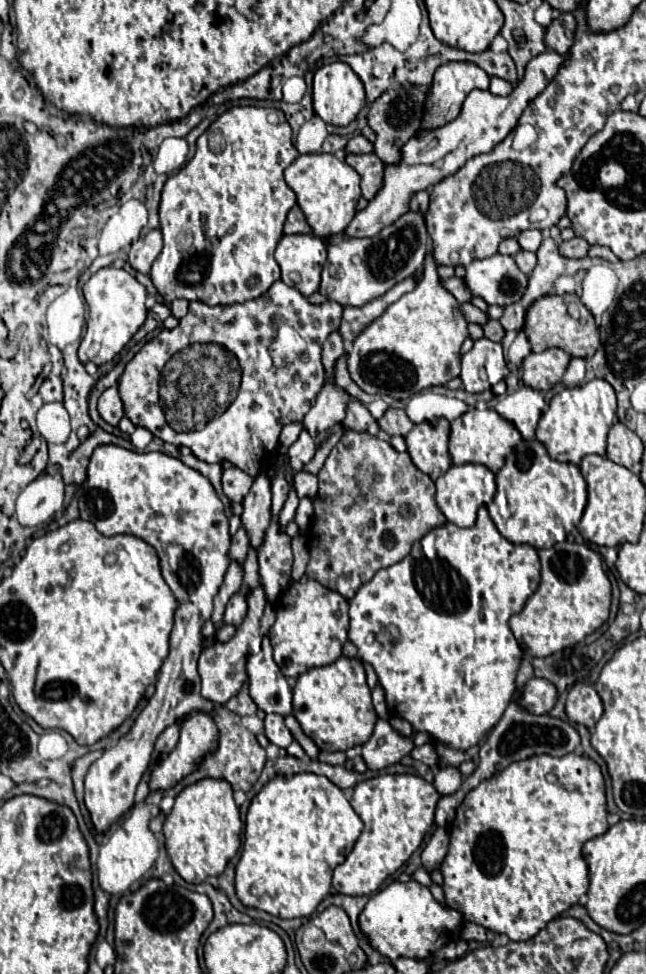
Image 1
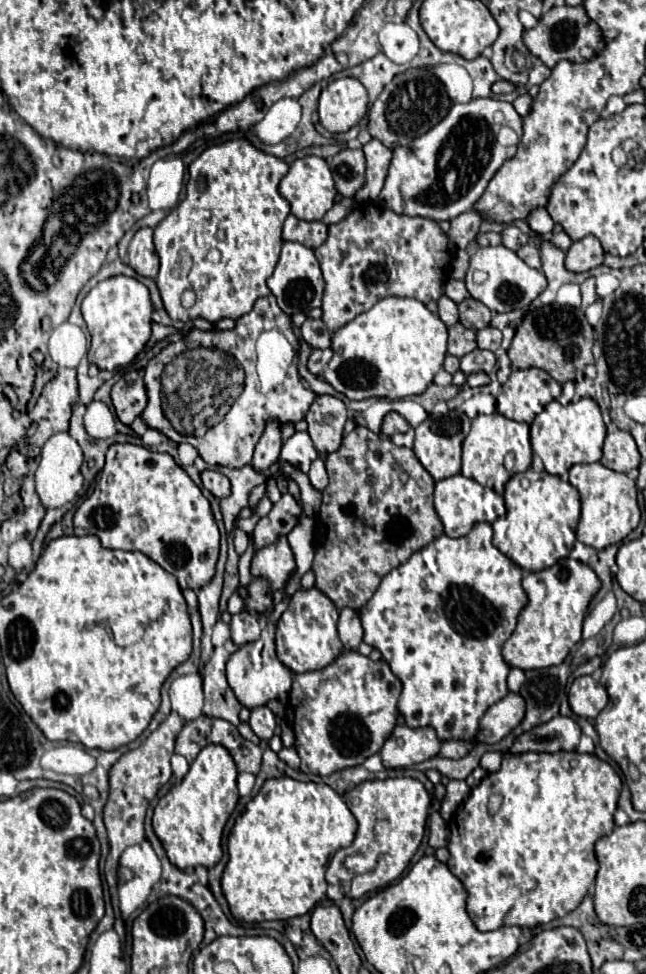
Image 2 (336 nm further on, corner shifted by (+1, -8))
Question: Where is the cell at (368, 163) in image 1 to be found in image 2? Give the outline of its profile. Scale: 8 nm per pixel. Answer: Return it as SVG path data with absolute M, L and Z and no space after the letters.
M362 148L340 150L330 160L330 170L332 170L334 182L336 182L336 190L342 196L352 198L354 192L362 186L362 176L366 170L366 160L364 160Z

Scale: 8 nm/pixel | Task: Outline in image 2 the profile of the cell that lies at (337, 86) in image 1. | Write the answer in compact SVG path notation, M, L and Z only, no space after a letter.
M338 78L330 82L320 94L320 124L332 134L348 132L366 116L366 110L368 94L356 78Z

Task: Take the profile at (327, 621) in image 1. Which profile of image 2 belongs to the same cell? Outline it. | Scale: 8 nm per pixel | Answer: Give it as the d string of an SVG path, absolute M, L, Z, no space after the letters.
M318 588L312 590L298 590L286 612L280 616L276 626L276 656L278 660L288 666L294 674L320 670L334 662L342 652L342 642L338 638L338 608L334 602L318 592Z

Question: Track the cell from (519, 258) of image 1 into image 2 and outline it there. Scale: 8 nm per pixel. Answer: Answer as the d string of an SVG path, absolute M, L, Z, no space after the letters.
M534 242L524 244L522 248L518 248L518 256L532 268L540 268L540 250Z

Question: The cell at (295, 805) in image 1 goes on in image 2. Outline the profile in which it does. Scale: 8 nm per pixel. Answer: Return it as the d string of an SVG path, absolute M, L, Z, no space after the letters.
M288 776L270 778L262 784L260 792L246 804L244 814L234 822L228 836L228 864L222 874L222 892L228 900L230 912L242 922L288 920L302 916L326 896L328 884L324 880L326 864L338 848L350 846L356 832L356 820L340 794L328 784L298 782Z

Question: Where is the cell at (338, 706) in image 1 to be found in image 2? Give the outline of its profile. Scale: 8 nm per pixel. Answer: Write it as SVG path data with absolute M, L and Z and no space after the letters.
M346 650L346 652L342 652L332 664L328 664L328 666L322 668L322 670L296 674L296 676L294 676L294 682L292 682L292 690L290 690L290 710L292 710L292 730L294 730L294 736L296 736L294 748L296 748L296 752L298 752L300 760L302 760L302 762L300 762L300 770L302 770L304 774L330 776L332 772L338 772L338 770L344 770L344 768L350 768L350 766L358 766L358 764L362 764L366 758L370 758L372 754L380 752L380 748L384 746L384 742L388 740L388 736L392 734L392 730L394 730L394 726L396 726L396 718L398 718L398 706L396 706L396 704L398 704L400 692L402 692L402 682L392 674L392 670L390 670L390 666L388 666L386 660L374 662L374 660L370 660L368 656L362 656L362 654L356 652L356 650Z

